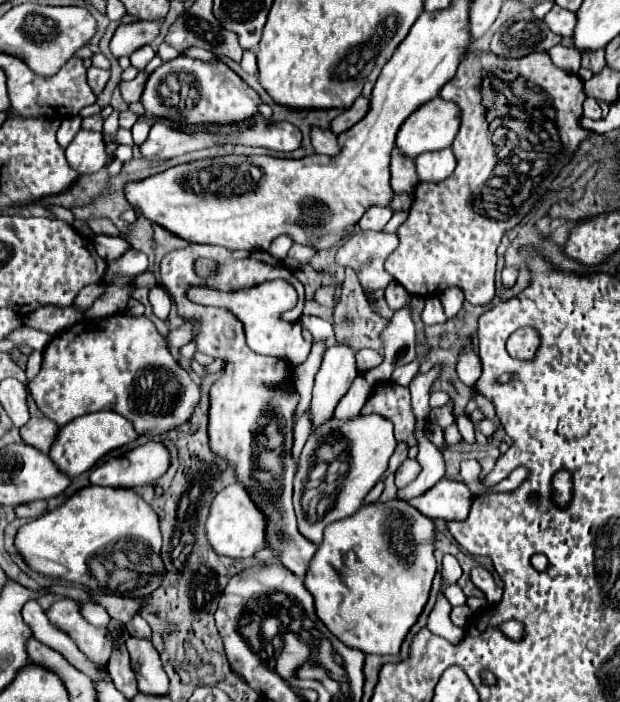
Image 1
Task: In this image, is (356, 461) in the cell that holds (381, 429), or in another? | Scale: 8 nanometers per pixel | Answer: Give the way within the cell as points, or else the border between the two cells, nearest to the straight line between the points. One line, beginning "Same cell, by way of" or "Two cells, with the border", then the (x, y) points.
Same cell, by way of (371, 444)

